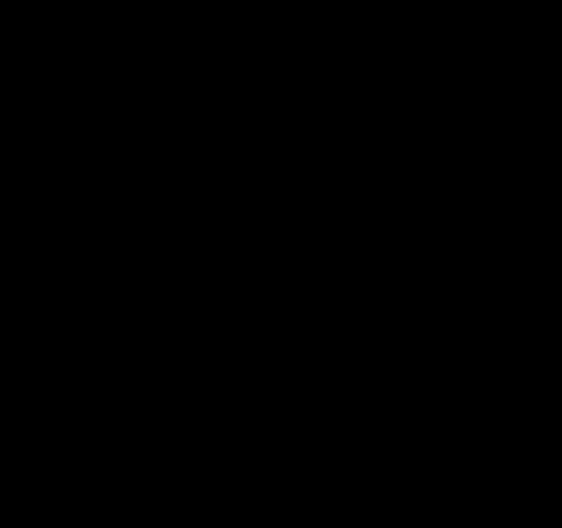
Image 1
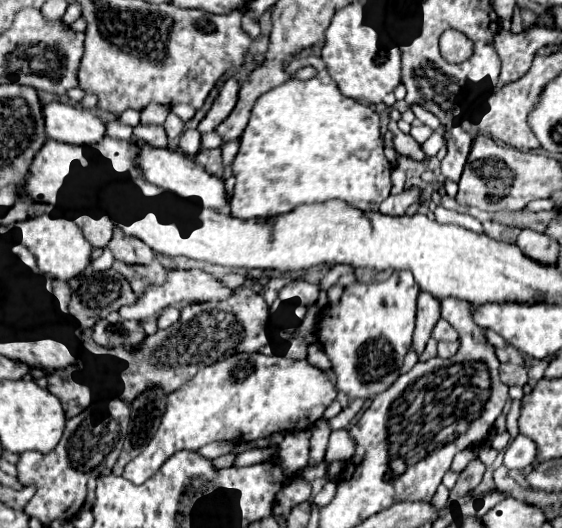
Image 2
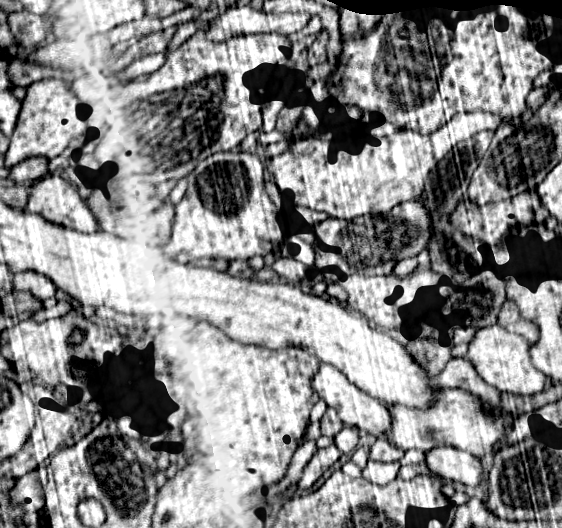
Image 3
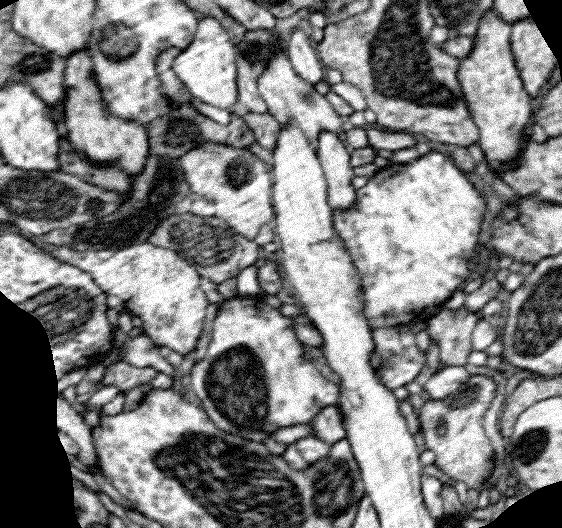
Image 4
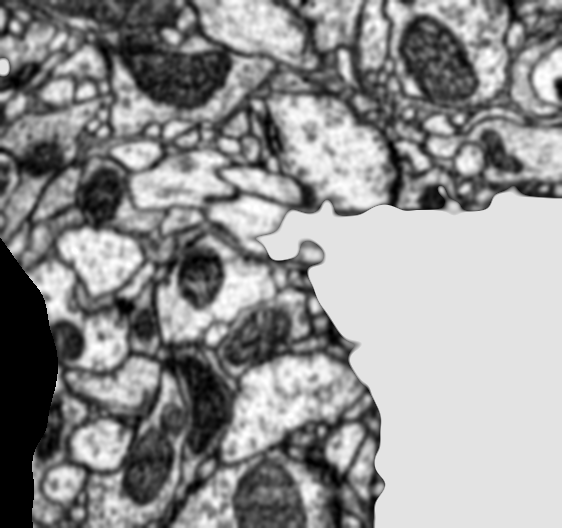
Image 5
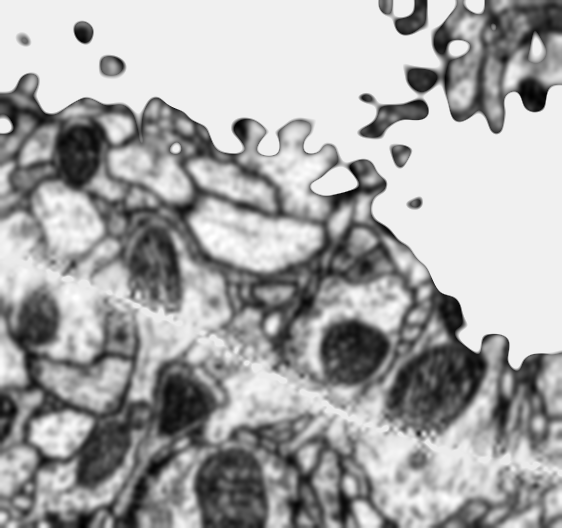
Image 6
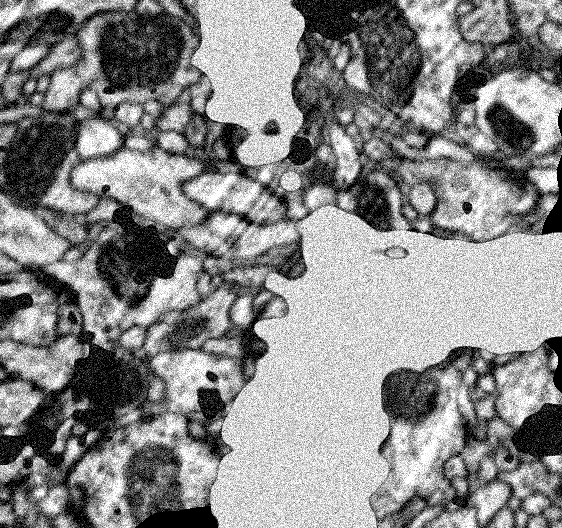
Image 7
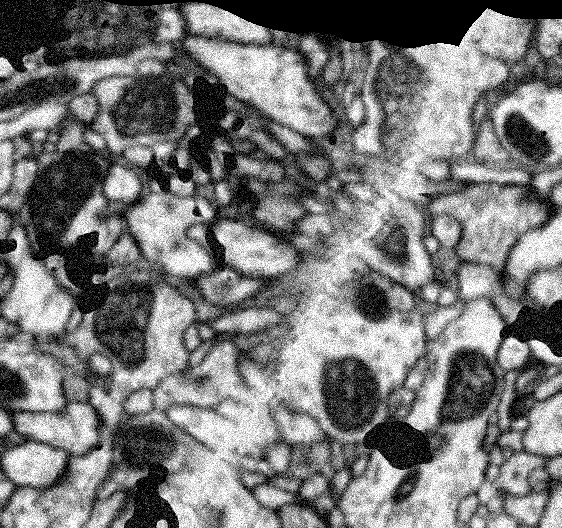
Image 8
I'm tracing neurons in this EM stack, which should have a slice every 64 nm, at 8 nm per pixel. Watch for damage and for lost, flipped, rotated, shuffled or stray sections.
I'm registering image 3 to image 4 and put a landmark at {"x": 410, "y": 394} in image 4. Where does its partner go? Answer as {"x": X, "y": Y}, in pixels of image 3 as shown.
{"x": 138, "y": 329}

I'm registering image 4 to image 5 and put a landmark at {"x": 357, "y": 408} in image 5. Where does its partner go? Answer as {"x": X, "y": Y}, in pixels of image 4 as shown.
{"x": 164, "y": 350}

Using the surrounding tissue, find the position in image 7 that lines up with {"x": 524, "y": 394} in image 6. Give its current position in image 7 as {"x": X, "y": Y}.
{"x": 482, "y": 415}

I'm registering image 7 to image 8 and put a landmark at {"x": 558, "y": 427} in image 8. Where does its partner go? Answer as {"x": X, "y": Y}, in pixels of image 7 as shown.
{"x": 529, "y": 393}

